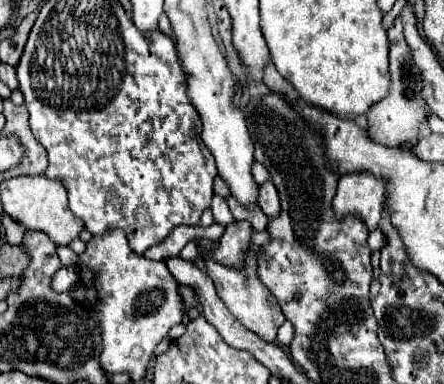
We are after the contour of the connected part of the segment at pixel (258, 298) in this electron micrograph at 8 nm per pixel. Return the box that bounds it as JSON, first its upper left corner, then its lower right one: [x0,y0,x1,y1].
[204,255,286,343]

